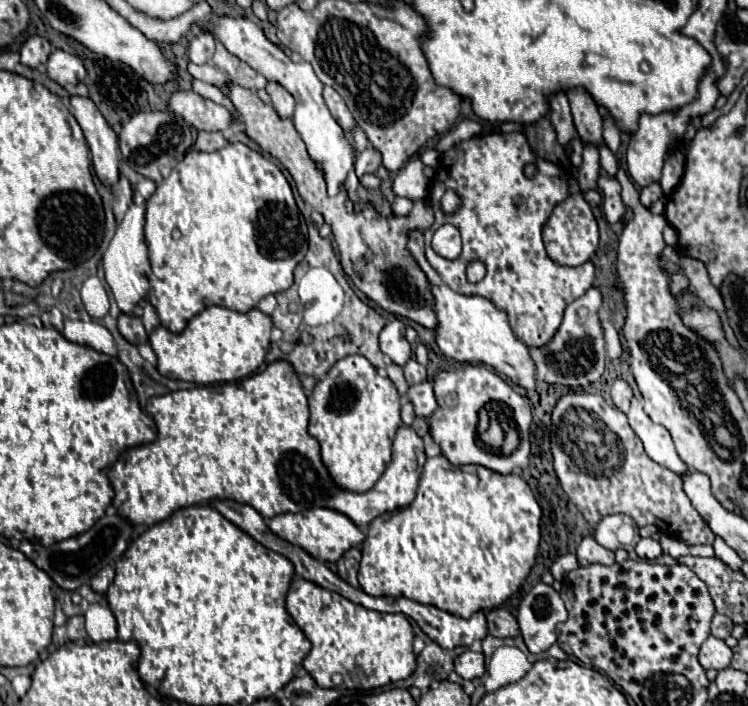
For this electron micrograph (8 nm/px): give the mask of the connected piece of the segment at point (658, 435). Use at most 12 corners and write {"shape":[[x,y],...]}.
{"shape":[[638,398],[628,420],[646,454],[684,474],[688,466],[676,454],[668,430],[654,424]]}

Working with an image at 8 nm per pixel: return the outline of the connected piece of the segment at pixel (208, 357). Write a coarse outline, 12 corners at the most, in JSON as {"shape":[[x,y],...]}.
{"shape":[[208,306],[148,342],[162,376],[212,384],[258,370],[272,320]]}

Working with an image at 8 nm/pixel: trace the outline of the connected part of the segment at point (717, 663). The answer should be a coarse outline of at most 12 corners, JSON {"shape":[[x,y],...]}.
{"shape":[[710,636],[700,648],[704,670],[730,666],[732,650],[724,640]]}

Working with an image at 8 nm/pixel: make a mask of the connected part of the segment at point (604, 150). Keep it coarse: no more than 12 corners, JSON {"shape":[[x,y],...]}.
{"shape":[[604,144],[598,146],[600,164],[610,176],[616,176],[616,156]]}

